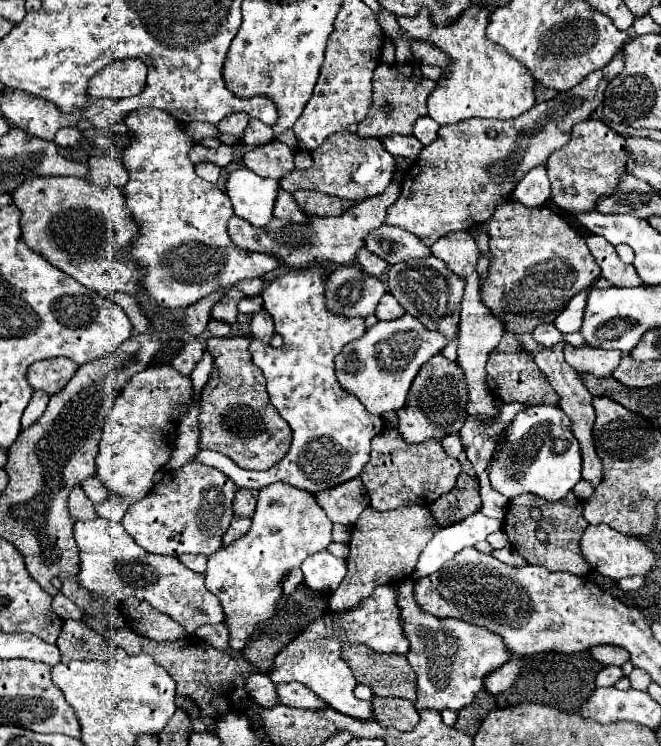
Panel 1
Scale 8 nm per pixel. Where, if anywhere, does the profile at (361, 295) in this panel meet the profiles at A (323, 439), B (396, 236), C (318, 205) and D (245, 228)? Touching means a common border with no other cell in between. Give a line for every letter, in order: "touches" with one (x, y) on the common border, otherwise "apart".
A: touches (354, 316)
B: apart
C: apart
D: touches (344, 265)

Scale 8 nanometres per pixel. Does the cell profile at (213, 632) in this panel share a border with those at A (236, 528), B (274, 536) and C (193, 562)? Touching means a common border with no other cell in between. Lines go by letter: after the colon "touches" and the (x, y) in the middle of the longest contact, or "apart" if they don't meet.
A: apart
B: touches (228, 636)
C: apart

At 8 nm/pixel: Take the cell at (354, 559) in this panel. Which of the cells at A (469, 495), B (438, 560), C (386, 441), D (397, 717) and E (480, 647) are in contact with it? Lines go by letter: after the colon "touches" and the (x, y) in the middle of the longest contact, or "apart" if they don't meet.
A: touches (432, 517)
B: touches (421, 552)
C: touches (398, 508)
D: apart
E: touches (403, 580)

